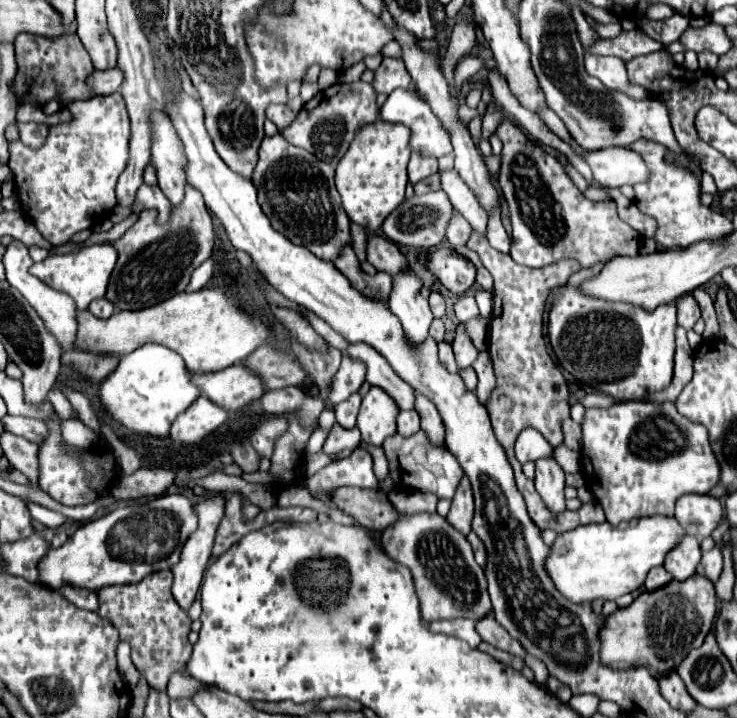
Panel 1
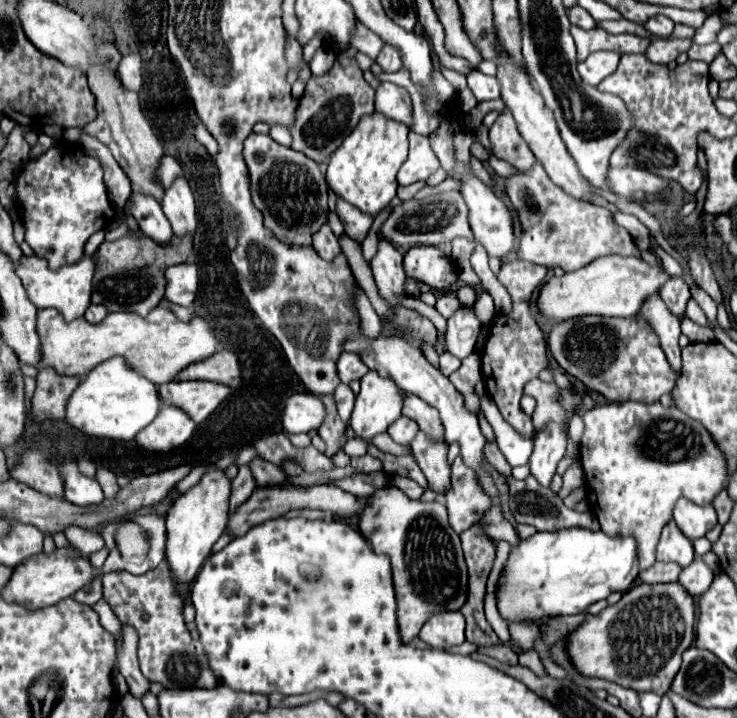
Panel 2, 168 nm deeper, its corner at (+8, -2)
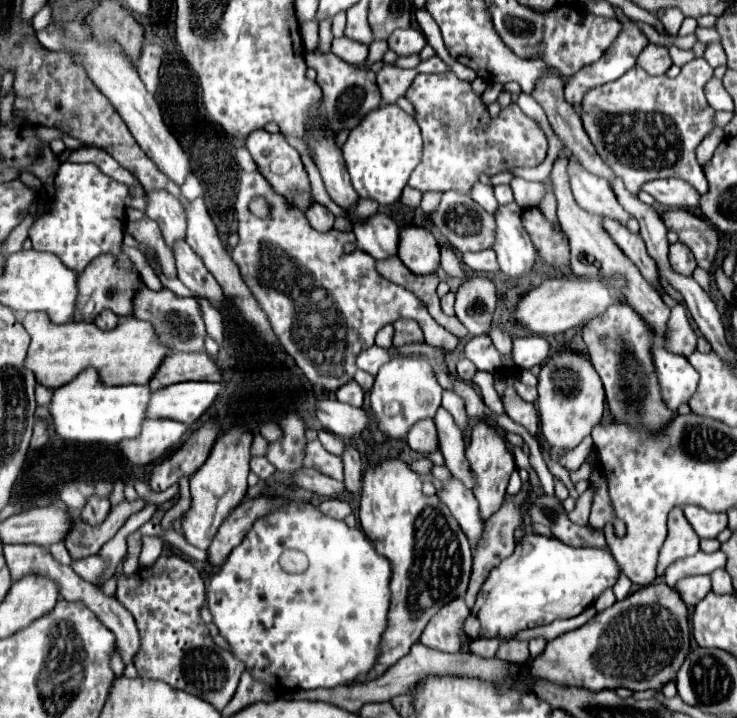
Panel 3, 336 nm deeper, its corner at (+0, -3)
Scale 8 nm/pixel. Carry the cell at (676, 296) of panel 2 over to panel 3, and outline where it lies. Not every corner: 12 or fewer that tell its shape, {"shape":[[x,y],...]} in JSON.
{"shape":[[682,242],[670,244],[670,264],[676,272],[692,276],[694,254]]}

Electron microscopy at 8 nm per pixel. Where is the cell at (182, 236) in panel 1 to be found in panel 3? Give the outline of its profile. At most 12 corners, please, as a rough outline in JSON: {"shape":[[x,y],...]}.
{"shape":[[98,256],[78,274],[78,298],[128,316],[138,276]]}

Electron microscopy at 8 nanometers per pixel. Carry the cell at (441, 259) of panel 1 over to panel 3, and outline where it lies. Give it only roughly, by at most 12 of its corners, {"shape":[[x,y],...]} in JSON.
{"shape":[[422,226],[398,230],[398,258],[416,274],[440,266],[434,234]]}

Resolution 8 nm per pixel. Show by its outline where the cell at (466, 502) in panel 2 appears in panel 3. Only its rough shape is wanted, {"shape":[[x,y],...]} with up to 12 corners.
{"shape":[[472,426],[466,456],[488,520],[502,504],[514,456],[498,428]]}

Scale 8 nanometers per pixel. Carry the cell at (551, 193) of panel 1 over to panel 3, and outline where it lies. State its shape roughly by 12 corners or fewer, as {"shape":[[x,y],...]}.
{"shape":[[604,218],[604,228],[620,250],[638,266],[642,276],[658,288],[654,260],[644,242],[616,220]]}

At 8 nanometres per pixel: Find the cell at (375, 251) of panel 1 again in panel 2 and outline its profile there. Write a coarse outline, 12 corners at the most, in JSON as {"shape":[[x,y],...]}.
{"shape":[[336,203],[344,231],[362,243],[372,227],[372,215]]}

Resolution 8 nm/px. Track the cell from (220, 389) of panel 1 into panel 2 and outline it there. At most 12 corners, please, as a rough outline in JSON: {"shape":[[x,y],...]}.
{"shape":[[216,381],[160,385],[164,401],[184,407],[196,423],[230,393]]}

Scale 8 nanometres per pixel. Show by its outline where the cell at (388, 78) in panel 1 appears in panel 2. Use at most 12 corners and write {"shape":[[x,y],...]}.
{"shape":[[384,45],[376,63],[384,73],[402,69],[400,55],[394,47]]}

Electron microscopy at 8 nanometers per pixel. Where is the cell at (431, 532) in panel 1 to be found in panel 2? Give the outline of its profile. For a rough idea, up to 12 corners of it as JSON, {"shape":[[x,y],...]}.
{"shape":[[388,487],[362,535],[392,561],[400,633],[462,609],[468,569],[444,503]]}

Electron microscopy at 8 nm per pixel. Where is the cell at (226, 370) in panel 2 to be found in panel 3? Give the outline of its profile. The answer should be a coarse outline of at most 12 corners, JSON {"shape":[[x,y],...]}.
{"shape":[[170,352],[148,388],[154,392],[186,380],[220,382],[206,352]]}

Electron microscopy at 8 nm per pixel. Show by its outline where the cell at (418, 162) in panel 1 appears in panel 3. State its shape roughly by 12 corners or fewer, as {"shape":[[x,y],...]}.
{"shape":[[454,72],[404,94],[424,156],[408,186],[472,192],[546,158],[518,104],[498,118]]}

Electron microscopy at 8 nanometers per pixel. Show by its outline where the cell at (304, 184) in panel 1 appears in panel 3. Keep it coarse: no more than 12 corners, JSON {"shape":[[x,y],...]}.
{"shape":[[254,130],[246,148],[260,174],[300,210],[314,200],[298,152]]}

